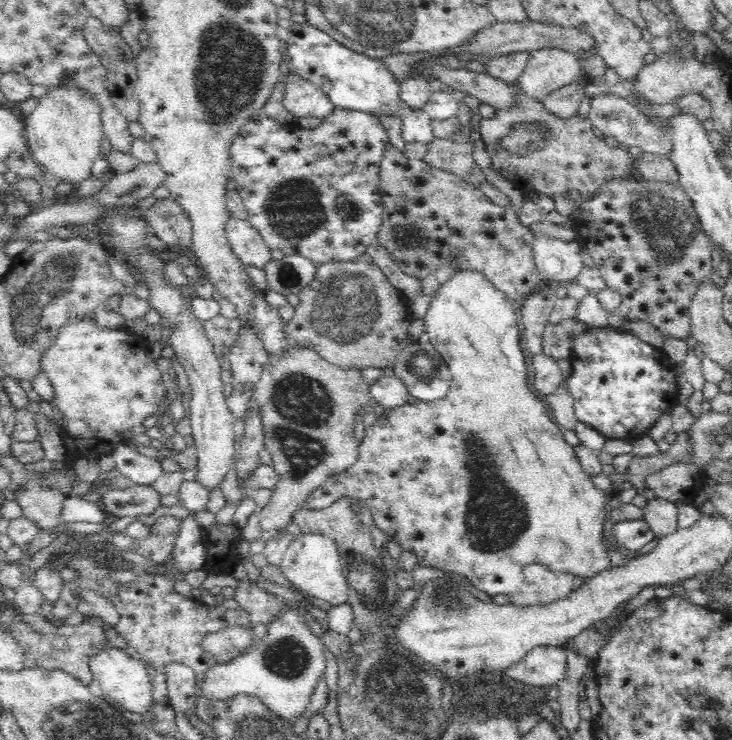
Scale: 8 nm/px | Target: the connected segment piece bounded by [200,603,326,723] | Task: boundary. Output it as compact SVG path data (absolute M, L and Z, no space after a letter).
M288 604L288 610L267 624L268 634L256 648L243 651L241 656L227 663L206 668L200 689L207 699L228 702L236 695L256 696L283 720L292 723L303 714L318 680L324 677L326 655L322 641Z

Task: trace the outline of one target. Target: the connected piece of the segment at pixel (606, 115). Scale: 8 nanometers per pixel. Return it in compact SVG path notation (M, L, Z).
M600 93L590 98L591 109L589 110L589 120L592 125L602 131L605 136L612 136L623 147L636 146L644 153L653 155L668 156L672 150L672 139L664 133L650 119L640 112L636 105L632 105L628 99L619 97L613 93Z

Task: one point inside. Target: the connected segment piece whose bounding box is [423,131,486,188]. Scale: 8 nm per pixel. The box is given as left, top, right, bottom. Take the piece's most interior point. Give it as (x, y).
(454, 154)

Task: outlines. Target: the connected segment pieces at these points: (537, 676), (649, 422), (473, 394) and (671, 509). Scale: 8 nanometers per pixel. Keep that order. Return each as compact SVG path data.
M536 646L522 660L495 674L510 676L533 687L551 687L564 678L566 668L566 651L562 646Z
M612 326L607 328L588 328L577 338L571 347L571 372L564 381L574 400L574 414L584 424L592 426L604 438L626 440L631 442L646 434L666 410L680 405L680 387L675 367L663 348L655 348L642 342L638 336L622 332Z
M462 268L462 270L454 270L453 274L450 276L442 277L440 286L436 295L431 298L431 304L426 312L426 317L423 319L425 323L425 336L435 348L438 353L442 356L442 359L446 362L446 365L450 368L450 373L452 375L452 382L449 388L448 395L445 398L440 399L439 401L426 402L425 404L420 401L418 404L406 404L403 406L398 406L392 409L384 409L380 416L377 416L377 419L371 425L365 427L364 437L362 442L359 444L359 456L358 461L350 466L346 471L330 476L328 480L320 487L318 487L314 492L310 493L310 496L307 498L306 507L308 509L325 509L329 506L332 506L338 498L342 496L352 497L354 499L364 500L366 506L370 509L371 515L373 516L373 522L390 538L394 538L396 543L400 545L402 550L410 550L416 555L420 566L430 566L430 568L436 568L436 570L443 570L443 572L456 572L464 578L468 578L478 590L486 592L489 596L496 596L496 594L505 594L513 596L517 590L518 584L524 580L525 574L523 573L523 568L529 564L546 564L554 571L560 572L571 572L574 574L579 583L592 578L596 572L602 572L602 570L608 570L611 567L610 558L607 552L607 548L604 546L603 542L603 531L604 524L607 515L606 503L609 499L610 494L600 490L592 481L592 477L585 473L578 461L577 455L575 454L575 447L570 445L564 439L563 431L560 430L560 427L552 420L552 417L548 414L547 406L542 401L541 398L536 397L536 394L530 391L528 388L527 382L527 367L525 364L525 358L520 347L520 328L518 327L518 318L516 317L516 310L514 309L514 302L512 302L506 294L501 290L498 290L492 282L490 282L486 275L480 270L470 270L469 268Z
M660 497L650 499L643 508L643 513L643 519L650 525L655 538L672 534L679 527L676 505L669 500Z

